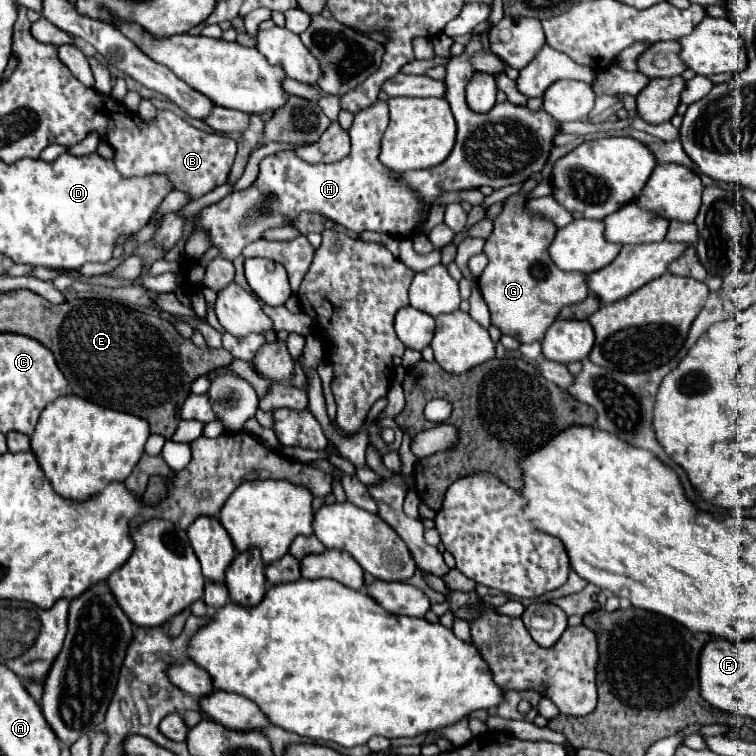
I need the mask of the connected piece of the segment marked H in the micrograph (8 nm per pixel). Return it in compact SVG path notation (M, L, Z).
M377 101L363 113L355 115L351 137L351 153L329 165L307 165L295 157L295 151L281 151L269 155L259 165L257 181L239 193L231 193L219 203L205 207L195 219L197 227L207 229L213 245L229 261L255 239L261 239L269 227L289 225L301 211L323 213L331 221L347 227L349 231L377 231L397 239L413 237L423 215L423 199L417 191L407 187L399 173L391 171L379 161L381 137L389 125L389 111L385 101Z

